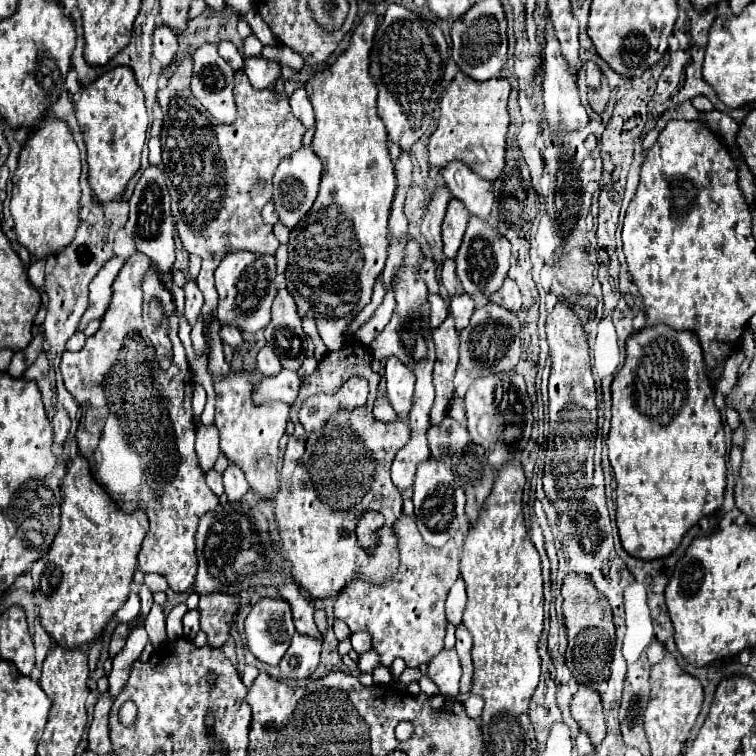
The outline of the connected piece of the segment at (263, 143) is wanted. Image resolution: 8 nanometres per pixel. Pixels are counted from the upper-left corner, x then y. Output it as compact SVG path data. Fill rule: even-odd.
M188 47L184 59L176 65L172 77L168 79L168 85L158 91L158 103L162 105L164 111L164 125L160 133L162 169L172 197L174 227L178 231L184 249L202 259L202 269L196 277L196 285L204 295L204 307L200 315L204 319L204 335L206 335L206 327L210 325L216 313L218 293L214 287L214 271L220 265L222 257L226 257L226 253L232 249L250 249L274 255L280 245L272 233L272 225L266 225L260 213L262 207L272 199L272 177L278 163L302 147L302 135L306 127L294 117L286 95L280 95L274 89L254 89L244 71L236 71L236 91L234 91L238 105L236 121L230 125L218 125L200 119L196 111L196 99L188 89L192 77L192 53L194 49Z

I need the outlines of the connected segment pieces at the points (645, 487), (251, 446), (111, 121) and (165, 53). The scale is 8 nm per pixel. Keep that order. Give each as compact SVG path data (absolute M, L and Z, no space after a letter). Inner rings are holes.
M654 325L644 327L642 331L634 333L626 343L626 361L612 383L612 427L608 433L608 451L610 451L610 465L616 479L616 523L620 531L622 547L628 555L652 561L662 559L670 555L686 535L690 527L694 527L702 517L712 515L716 509L720 509L726 489L726 437L724 437L724 425L720 419L720 411L714 405L714 389L710 385L710 379L706 375L706 365L702 357L702 347L698 343L698 337L690 331L674 331L668 325Z
M238 371L230 373L224 379L214 383L216 389L216 427L220 431L220 449L230 463L238 465L250 487L264 495L272 495L278 487L278 441L284 435L288 423L288 405L282 401L266 401L256 405L252 401L252 389L258 385L260 375L256 371Z
M116 67L98 77L88 87L82 87L76 101L76 117L86 143L88 183L98 203L108 203L120 197L140 169L140 153L146 141L148 115L144 105L144 93L138 87L132 69Z
M160 25L154 29L154 57L162 63L162 67L168 67L178 51L178 41L176 33L168 29L168 25Z

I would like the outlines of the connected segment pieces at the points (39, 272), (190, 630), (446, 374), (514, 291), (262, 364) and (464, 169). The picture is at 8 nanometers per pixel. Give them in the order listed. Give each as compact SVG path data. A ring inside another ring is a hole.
M34 261L28 269L28 279L30 283L38 289L44 291L44 261Z
M192 609L192 611L188 611L184 615L184 637L194 639L198 631L200 631L200 625L198 625L198 609Z
M452 315L444 319L444 323L434 329L434 343L436 343L436 365L434 365L434 389L436 389L436 399L430 411L430 421L432 425L438 425L450 405L454 387L454 369L458 365L458 331L454 327Z
M506 279L504 285L502 285L496 293L492 293L492 295L488 297L488 301L496 303L496 305L512 311L512 313L516 313L516 311L520 309L520 305L522 305L522 297L520 297L520 289L518 289L516 281Z
M266 345L266 347L262 347L258 351L256 361L258 361L256 371L260 375L278 375L282 371L282 365L280 365L280 361L278 361L278 357L276 357L276 353L274 353L274 349L270 345Z
M450 161L438 173L444 177L452 195L456 199L460 199L472 215L488 219L492 203L494 203L494 193L492 193L490 181L472 173L472 169L468 169L468 165L462 165L462 161Z

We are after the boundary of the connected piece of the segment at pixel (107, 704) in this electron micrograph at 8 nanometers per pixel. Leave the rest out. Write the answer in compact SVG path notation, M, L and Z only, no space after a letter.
M108 691L104 695L100 695L100 699L96 703L96 709L94 709L90 729L88 729L88 749L92 749L98 755L112 753L110 729L108 729L108 717L110 717L112 703L114 703L114 699L110 697Z

